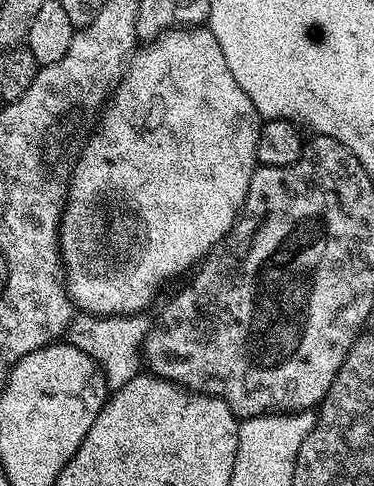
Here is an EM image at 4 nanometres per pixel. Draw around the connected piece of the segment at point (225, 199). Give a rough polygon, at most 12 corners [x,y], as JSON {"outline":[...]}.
{"outline":[[209,28],[130,59],[71,175],[67,288],[146,311],[230,232],[261,119]]}

